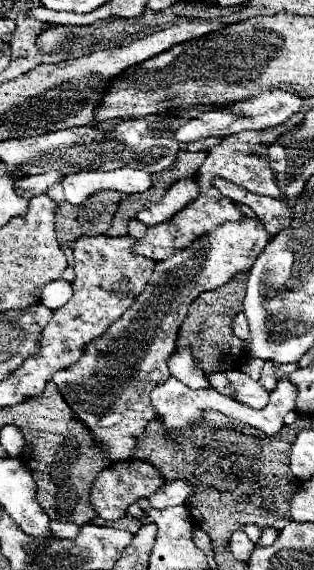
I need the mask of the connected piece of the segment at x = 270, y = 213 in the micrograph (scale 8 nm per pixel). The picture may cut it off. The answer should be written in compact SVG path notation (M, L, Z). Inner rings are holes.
M248 192L246 206L250 206L256 212L256 216L266 224L270 234L284 228L284 224L288 224L288 216L292 214L286 202L280 202L270 196L258 196L252 192Z

